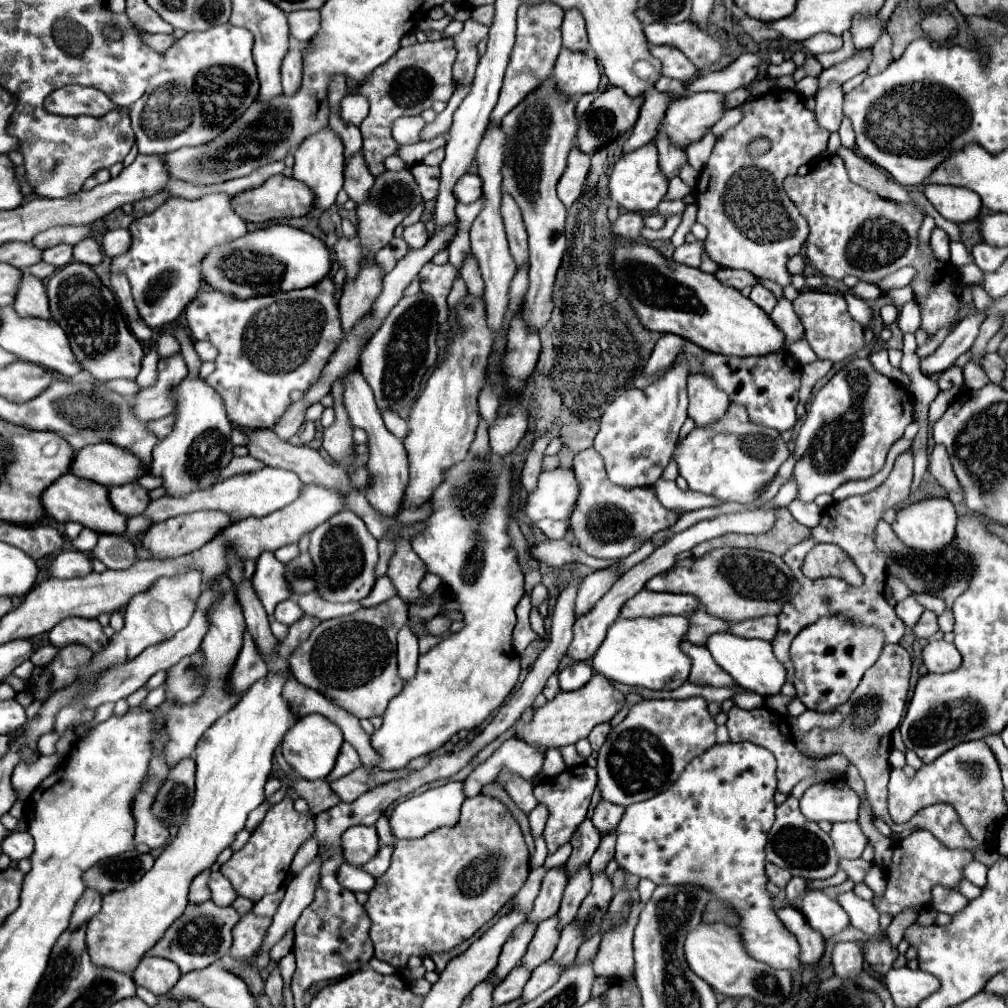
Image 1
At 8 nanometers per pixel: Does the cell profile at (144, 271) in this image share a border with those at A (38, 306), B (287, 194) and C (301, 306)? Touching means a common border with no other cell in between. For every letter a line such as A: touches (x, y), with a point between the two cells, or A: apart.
A: apart
B: touches (235, 212)
C: touches (191, 300)

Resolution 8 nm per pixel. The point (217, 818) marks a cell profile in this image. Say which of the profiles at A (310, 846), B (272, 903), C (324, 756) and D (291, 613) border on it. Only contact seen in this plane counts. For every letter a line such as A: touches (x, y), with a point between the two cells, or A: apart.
A: apart
B: apart
C: touches (287, 731)
D: apart

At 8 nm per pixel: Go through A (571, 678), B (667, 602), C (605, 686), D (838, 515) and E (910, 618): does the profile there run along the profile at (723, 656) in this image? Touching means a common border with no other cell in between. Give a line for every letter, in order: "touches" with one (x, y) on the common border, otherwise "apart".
A: apart
B: apart
C: apart
D: touches (778, 660)
E: apart

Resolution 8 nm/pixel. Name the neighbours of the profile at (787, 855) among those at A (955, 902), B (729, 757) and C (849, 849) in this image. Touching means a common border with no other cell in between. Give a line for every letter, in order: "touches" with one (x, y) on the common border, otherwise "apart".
A: apart
B: touches (768, 833)
C: touches (834, 847)

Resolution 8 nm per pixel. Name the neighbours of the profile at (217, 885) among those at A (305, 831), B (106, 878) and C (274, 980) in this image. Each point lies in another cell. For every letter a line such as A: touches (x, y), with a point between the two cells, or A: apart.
A: touches (229, 881)
B: apart
C: apart

